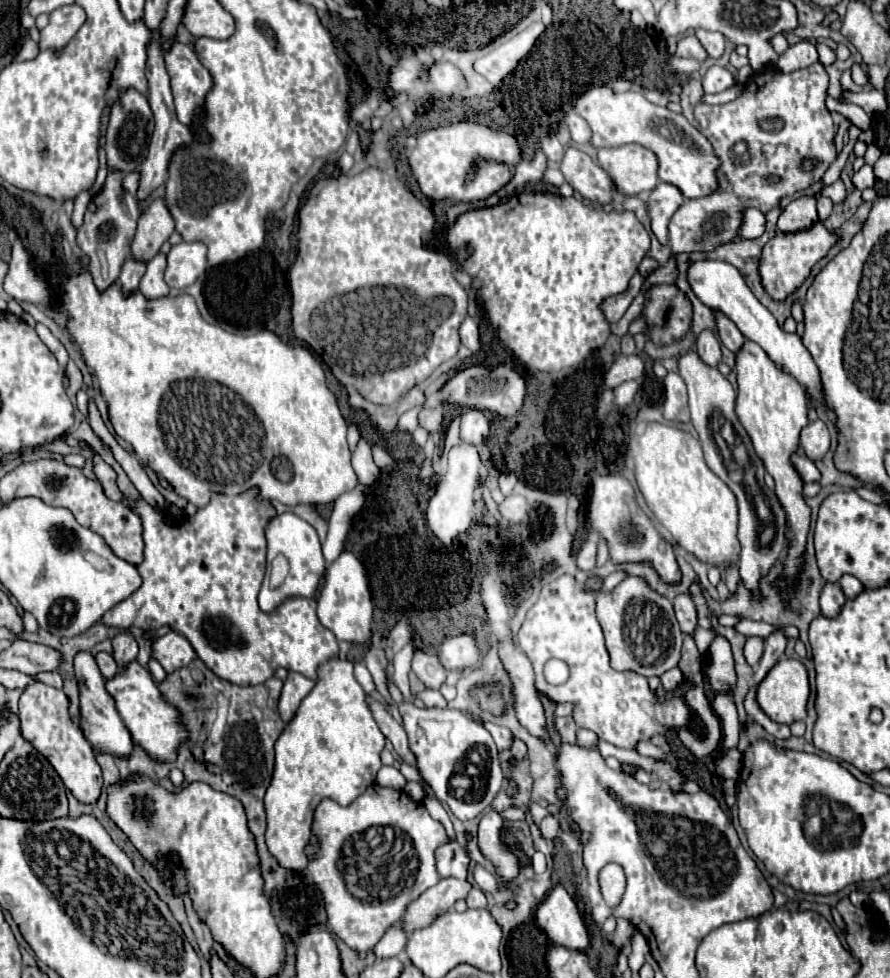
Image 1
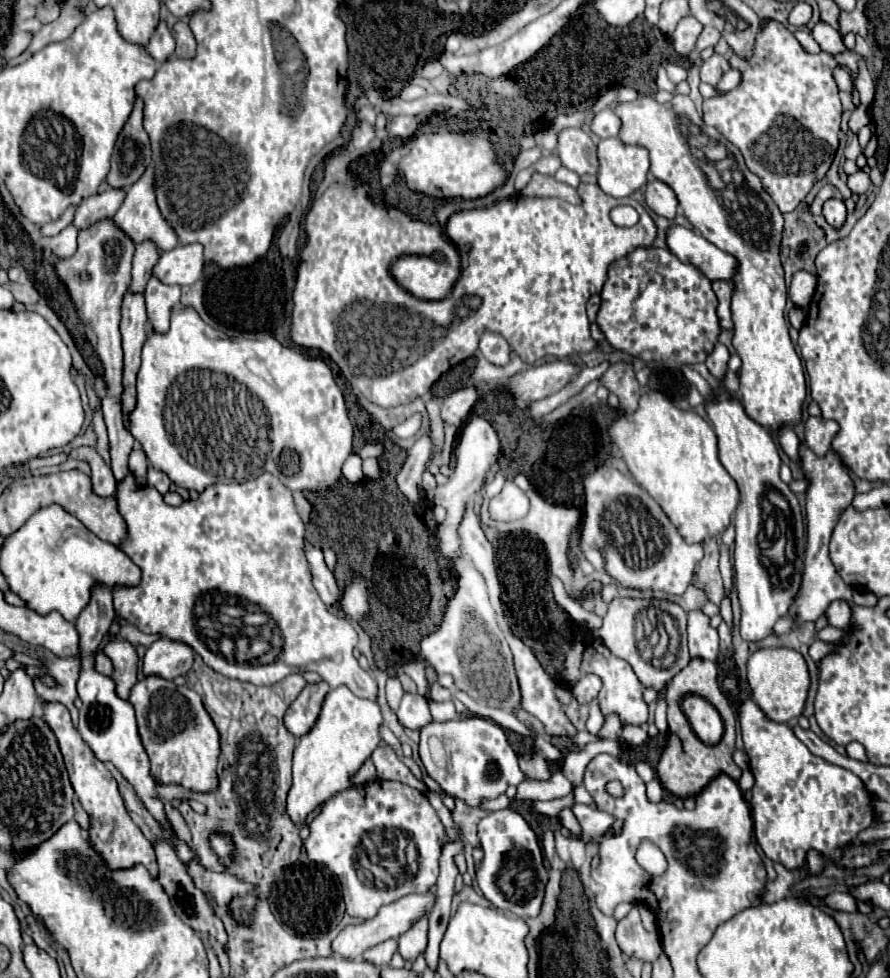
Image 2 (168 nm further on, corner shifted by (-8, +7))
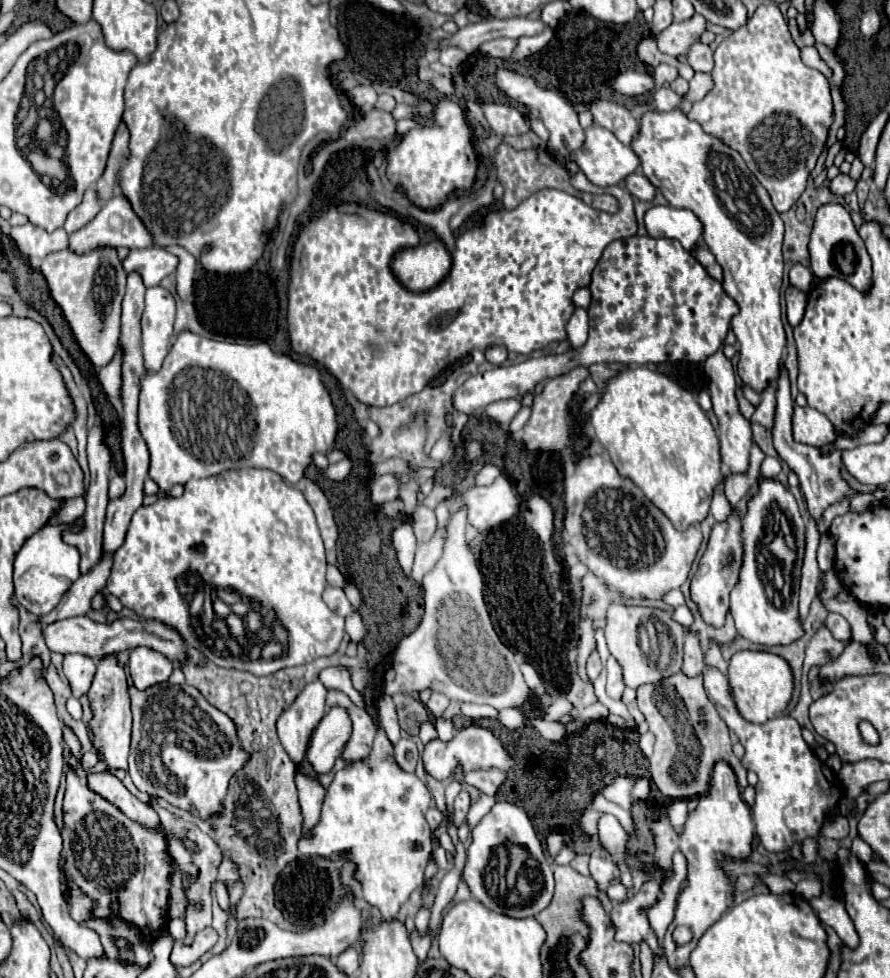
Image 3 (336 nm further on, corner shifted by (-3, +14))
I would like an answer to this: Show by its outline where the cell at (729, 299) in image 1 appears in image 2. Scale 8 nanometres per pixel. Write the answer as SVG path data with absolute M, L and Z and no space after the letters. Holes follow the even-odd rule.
M671 225L667 229L665 243L669 251L673 251L673 255L677 255L683 263L695 265L711 281L731 281L735 275L737 261L729 253L721 251L717 245L709 243L705 237L697 235L693 229Z

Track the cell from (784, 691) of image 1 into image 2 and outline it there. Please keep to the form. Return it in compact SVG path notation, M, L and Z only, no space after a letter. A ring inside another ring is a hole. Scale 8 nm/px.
M757 649L747 659L747 683L751 687L753 701L769 721L787 723L803 713L809 689L809 671L801 653L793 649Z

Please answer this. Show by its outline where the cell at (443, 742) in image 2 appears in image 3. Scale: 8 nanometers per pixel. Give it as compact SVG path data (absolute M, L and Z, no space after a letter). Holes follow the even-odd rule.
M470 724L462 730L458 730L452 740L444 742L440 738L430 740L424 746L424 754L422 754L422 762L424 762L424 770L434 776L436 780L446 780L452 778L456 774L456 768L462 768L462 772L472 772L472 770L502 770L508 772L514 766L514 760L510 758L510 754L504 750L504 746L500 744L500 740L486 728Z

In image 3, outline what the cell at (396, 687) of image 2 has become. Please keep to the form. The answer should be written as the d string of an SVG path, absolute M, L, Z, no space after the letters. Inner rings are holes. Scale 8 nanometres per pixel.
M378 724L372 754L336 772L326 790L320 820L300 836L298 850L330 860L344 856L354 862L354 878L362 884L362 898L388 920L424 882L424 868L432 850L424 812L432 806L432 796L424 782L416 774L404 772L386 756L382 746L392 744L384 726Z

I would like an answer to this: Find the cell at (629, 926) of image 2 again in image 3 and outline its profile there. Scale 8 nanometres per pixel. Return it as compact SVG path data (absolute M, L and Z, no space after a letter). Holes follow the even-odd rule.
M648 880L630 900L614 906L610 918L616 928L614 938L618 942L626 942L626 944L646 942L654 954L658 953L658 940L646 916L646 908L652 906L658 896L660 896L660 882Z

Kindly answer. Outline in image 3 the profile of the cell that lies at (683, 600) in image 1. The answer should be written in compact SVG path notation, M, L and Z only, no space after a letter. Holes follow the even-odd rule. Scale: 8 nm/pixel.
M688 630L686 634L686 644L684 644L684 666L682 672L688 676L696 676L704 670L704 654L702 654L702 646L700 646L700 638L696 632Z

